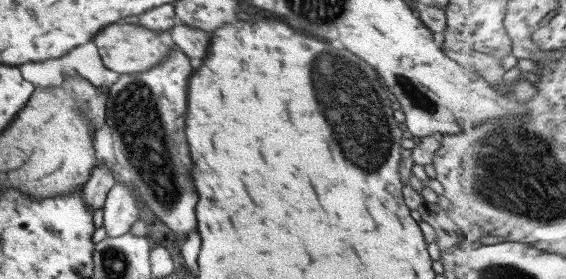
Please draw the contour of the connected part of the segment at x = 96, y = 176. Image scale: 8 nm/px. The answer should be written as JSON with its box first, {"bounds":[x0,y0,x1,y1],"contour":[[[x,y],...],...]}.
{"bounds":[83,163,119,210],"contour":[[[97,163],[89,175],[89,181],[83,185],[83,201],[84,204],[91,210],[99,209],[105,201],[107,192],[111,186],[117,182],[119,177],[114,171],[111,173],[107,166],[103,163]]]}

